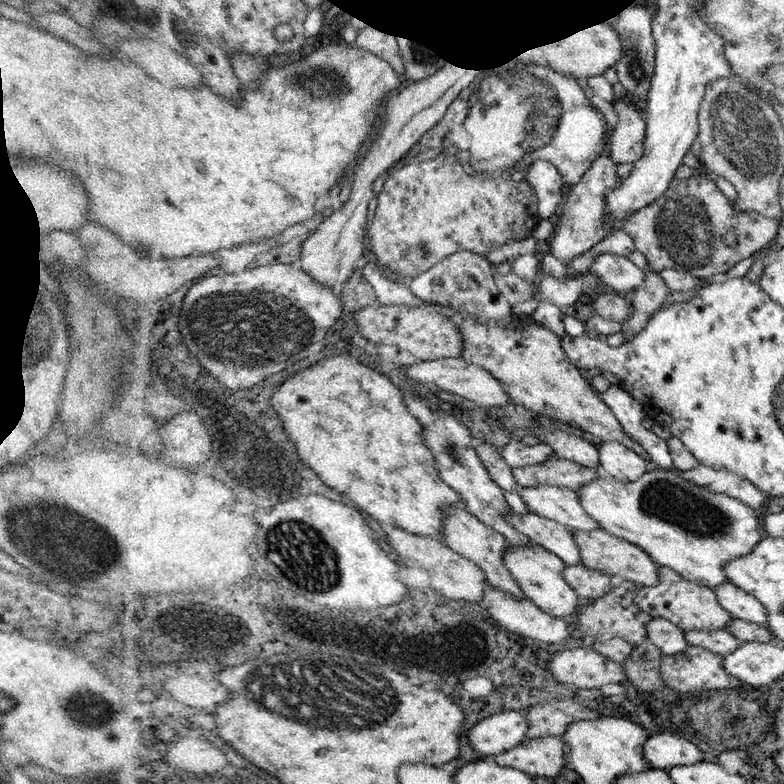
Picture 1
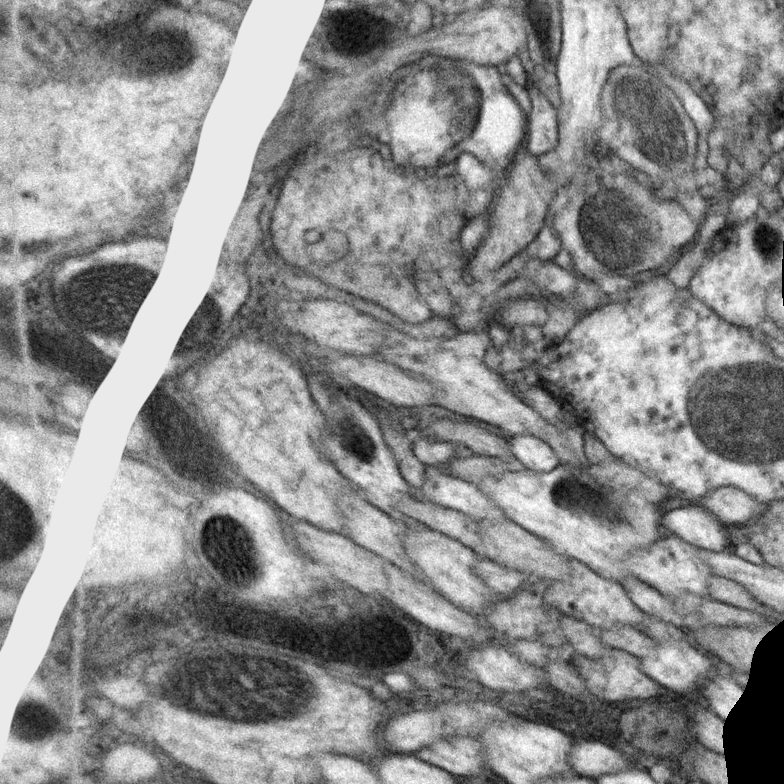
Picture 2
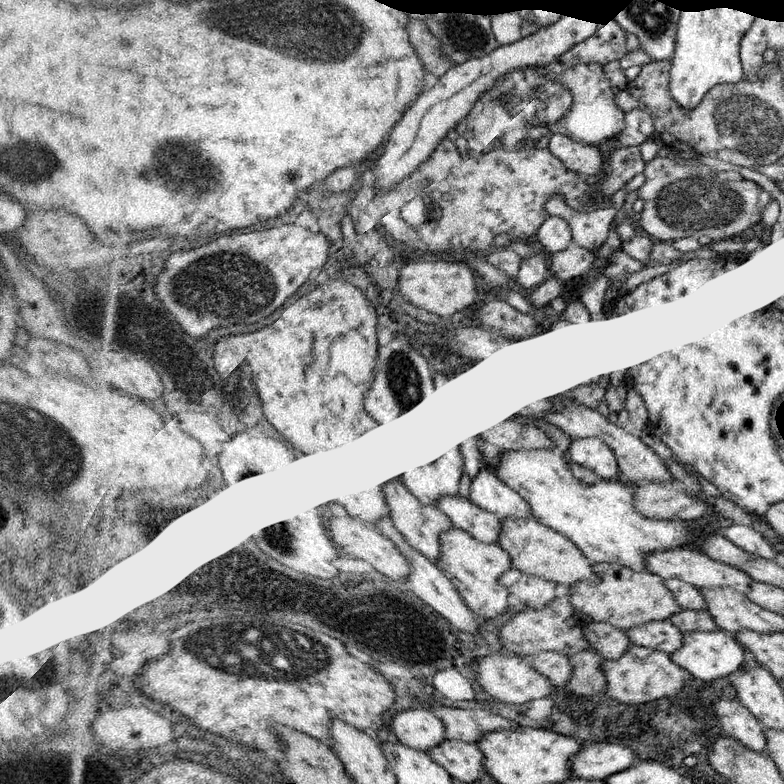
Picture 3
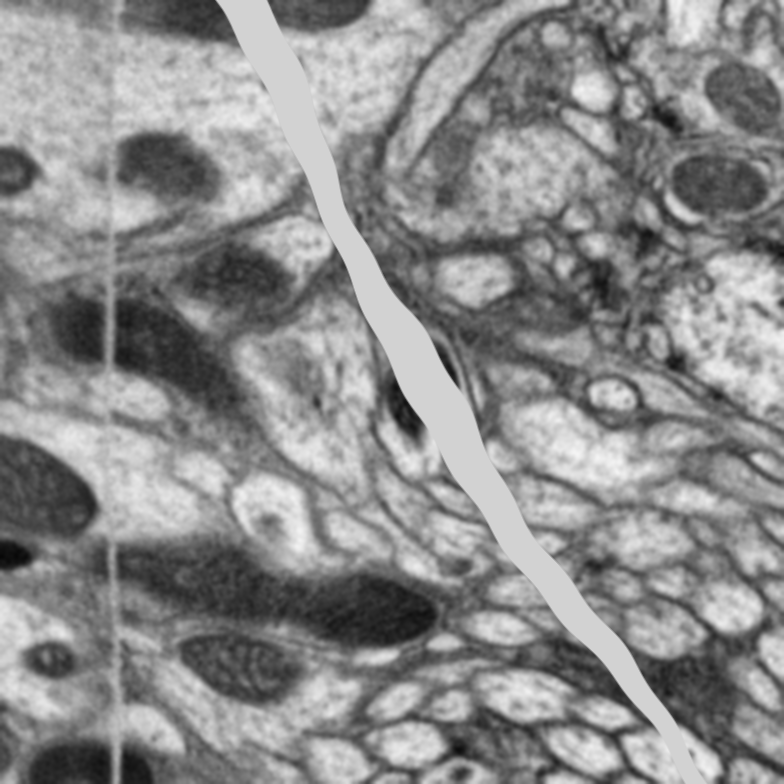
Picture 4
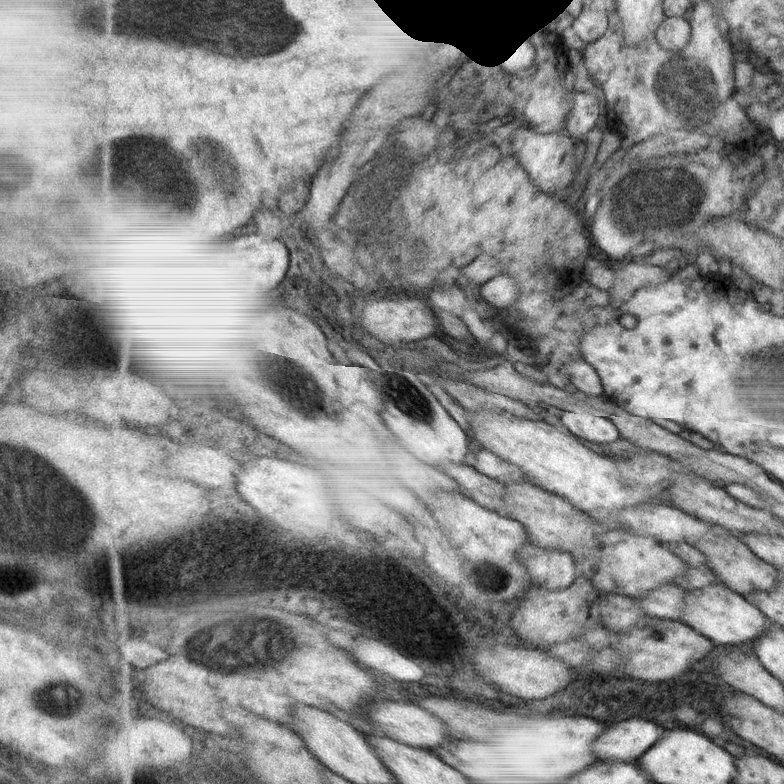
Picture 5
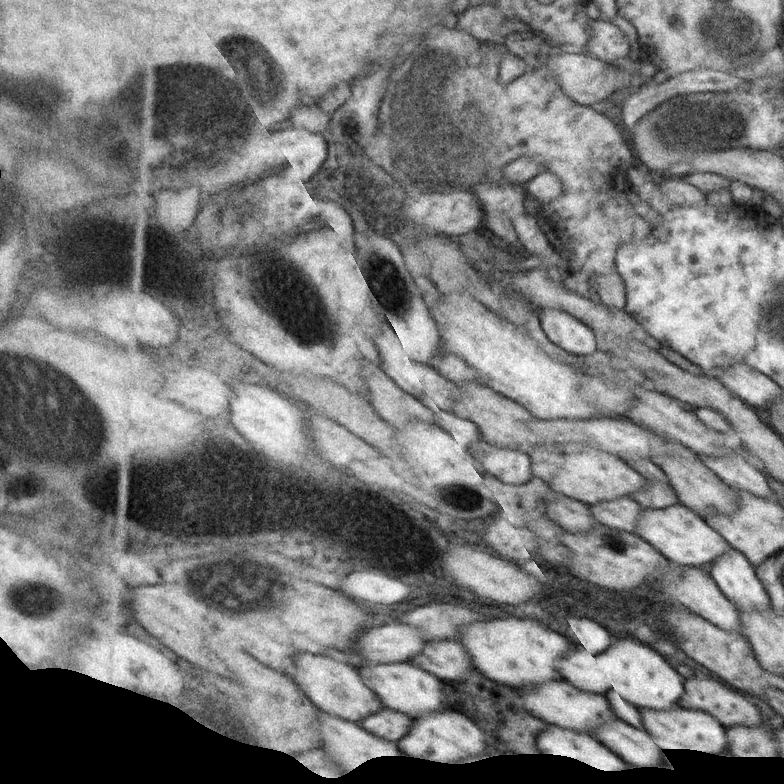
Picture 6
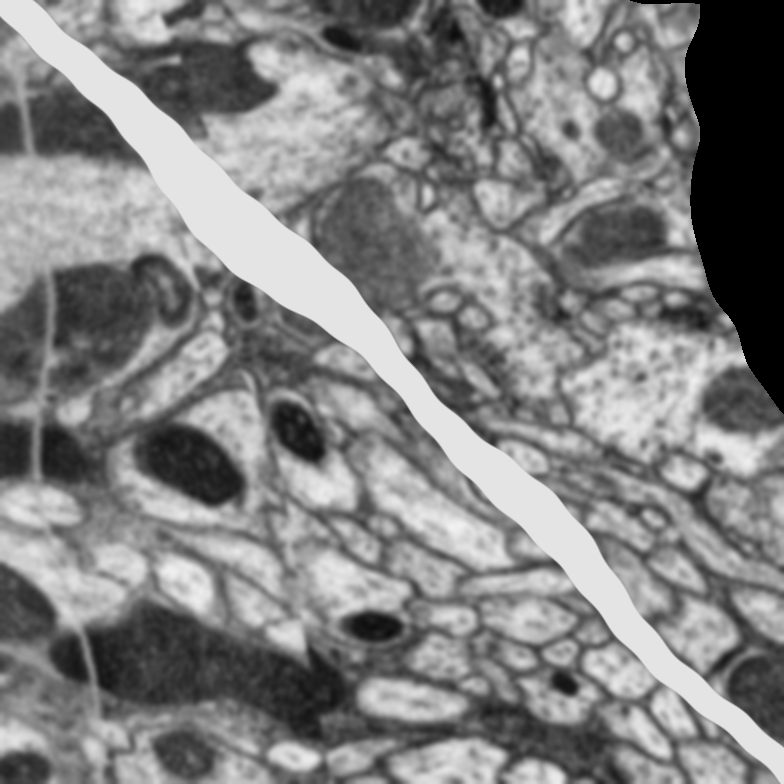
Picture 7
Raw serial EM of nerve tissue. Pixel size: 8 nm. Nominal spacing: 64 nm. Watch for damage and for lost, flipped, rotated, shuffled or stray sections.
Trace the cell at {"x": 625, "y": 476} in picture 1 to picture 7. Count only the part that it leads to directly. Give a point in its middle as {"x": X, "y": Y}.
{"x": 522, "y": 455}

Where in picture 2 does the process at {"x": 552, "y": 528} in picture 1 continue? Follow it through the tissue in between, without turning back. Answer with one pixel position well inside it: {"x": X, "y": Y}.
{"x": 460, "y": 525}

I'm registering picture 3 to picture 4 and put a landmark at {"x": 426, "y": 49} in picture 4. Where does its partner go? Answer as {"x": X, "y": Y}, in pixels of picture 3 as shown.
{"x": 411, "y": 97}

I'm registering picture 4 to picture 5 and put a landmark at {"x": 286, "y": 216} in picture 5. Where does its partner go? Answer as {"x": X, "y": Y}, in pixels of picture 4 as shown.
{"x": 356, "y": 181}

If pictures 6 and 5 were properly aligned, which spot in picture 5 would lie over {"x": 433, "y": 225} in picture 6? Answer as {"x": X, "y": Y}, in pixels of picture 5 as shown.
{"x": 395, "y": 332}

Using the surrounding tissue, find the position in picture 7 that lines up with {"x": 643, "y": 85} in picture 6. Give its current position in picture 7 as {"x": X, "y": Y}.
{"x": 552, "y": 204}

